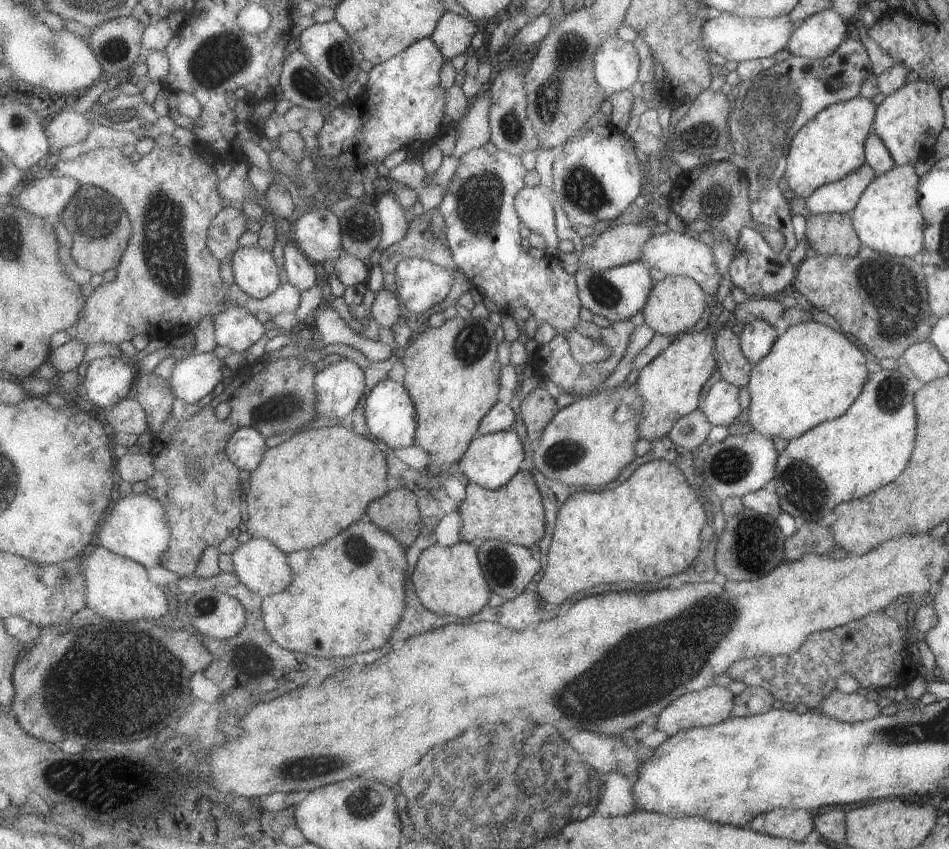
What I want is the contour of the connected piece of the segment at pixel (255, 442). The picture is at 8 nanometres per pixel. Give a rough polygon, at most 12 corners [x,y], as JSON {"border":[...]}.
{"border":[[239,427],[227,456],[243,474],[259,468],[268,451],[263,433]]}

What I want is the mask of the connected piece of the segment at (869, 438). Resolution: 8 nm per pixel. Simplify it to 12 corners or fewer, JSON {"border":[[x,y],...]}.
{"border":[[869,373],[840,417],[790,438],[773,482],[808,525],[911,456],[914,392]]}

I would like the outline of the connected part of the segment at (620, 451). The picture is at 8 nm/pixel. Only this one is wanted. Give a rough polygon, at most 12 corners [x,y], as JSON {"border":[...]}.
{"border":[[635,383],[560,409],[534,452],[570,488],[606,485],[635,456]]}

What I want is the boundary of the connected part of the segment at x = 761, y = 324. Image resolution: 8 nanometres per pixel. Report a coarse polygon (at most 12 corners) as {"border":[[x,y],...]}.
{"border":[[767,321],[745,324],[741,352],[752,365],[771,350],[777,335]]}

